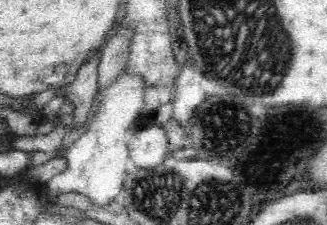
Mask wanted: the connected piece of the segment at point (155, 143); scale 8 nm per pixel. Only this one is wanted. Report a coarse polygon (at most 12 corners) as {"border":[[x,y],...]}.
{"border":[[162,127],[131,131],[129,157],[139,168],[161,164],[171,154]]}

